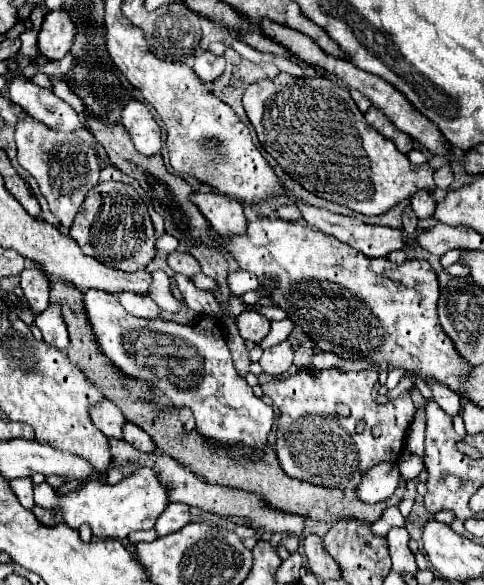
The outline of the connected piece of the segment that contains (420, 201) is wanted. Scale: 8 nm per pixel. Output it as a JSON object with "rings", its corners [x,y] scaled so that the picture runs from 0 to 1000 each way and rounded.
{"rings":[[[860,328],[851,338],[851,362],[860,366],[864,376],[884,376],[897,369],[897,359],[901,359],[901,345],[893,338],[893,332],[884,328]]]}

